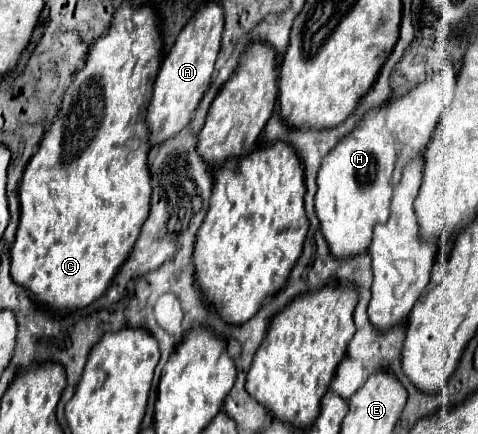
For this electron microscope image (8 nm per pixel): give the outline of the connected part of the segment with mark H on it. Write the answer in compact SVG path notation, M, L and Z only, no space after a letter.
M448 63L444 71L436 73L428 81L400 99L392 99L386 107L372 109L358 127L346 135L326 157L318 175L316 213L322 225L324 239L330 255L336 259L348 259L352 255L366 253L372 241L372 229L380 219L390 217L390 199L402 169L408 159L422 159L430 145L436 125L442 113L450 107L454 97L456 71Z

